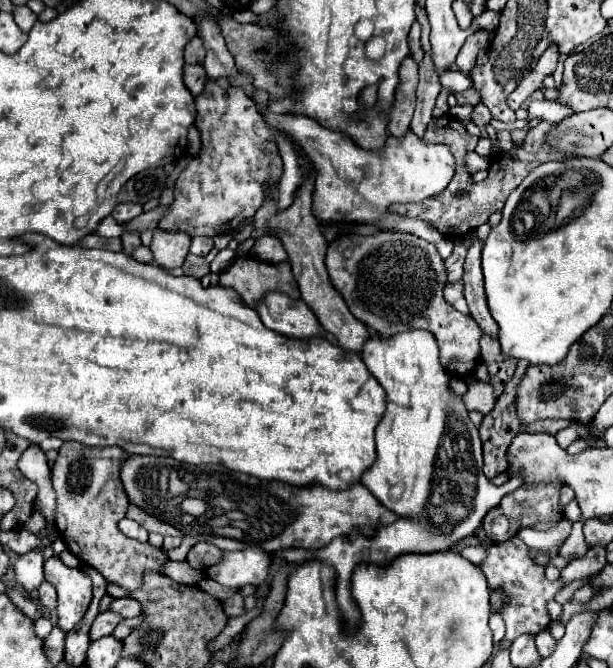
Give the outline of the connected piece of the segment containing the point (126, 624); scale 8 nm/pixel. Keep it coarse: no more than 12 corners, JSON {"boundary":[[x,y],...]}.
{"boundary":[[125,618],[111,634],[123,640],[143,618]]}

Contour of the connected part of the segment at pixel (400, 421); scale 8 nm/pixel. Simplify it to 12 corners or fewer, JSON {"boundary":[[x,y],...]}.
{"boundary":[[431,332],[371,334],[387,394],[361,478],[397,524],[272,554],[337,570],[449,550],[509,492]]}

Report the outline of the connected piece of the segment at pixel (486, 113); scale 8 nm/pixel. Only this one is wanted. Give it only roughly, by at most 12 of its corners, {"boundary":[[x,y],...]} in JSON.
{"boundary":[[483,103],[473,108],[471,120],[489,138],[485,130],[492,115]]}

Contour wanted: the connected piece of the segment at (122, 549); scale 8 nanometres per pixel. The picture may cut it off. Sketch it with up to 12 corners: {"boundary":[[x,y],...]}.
{"boundary":[[63,442],[51,470],[71,554],[131,592],[167,562],[117,530],[117,446]]}

